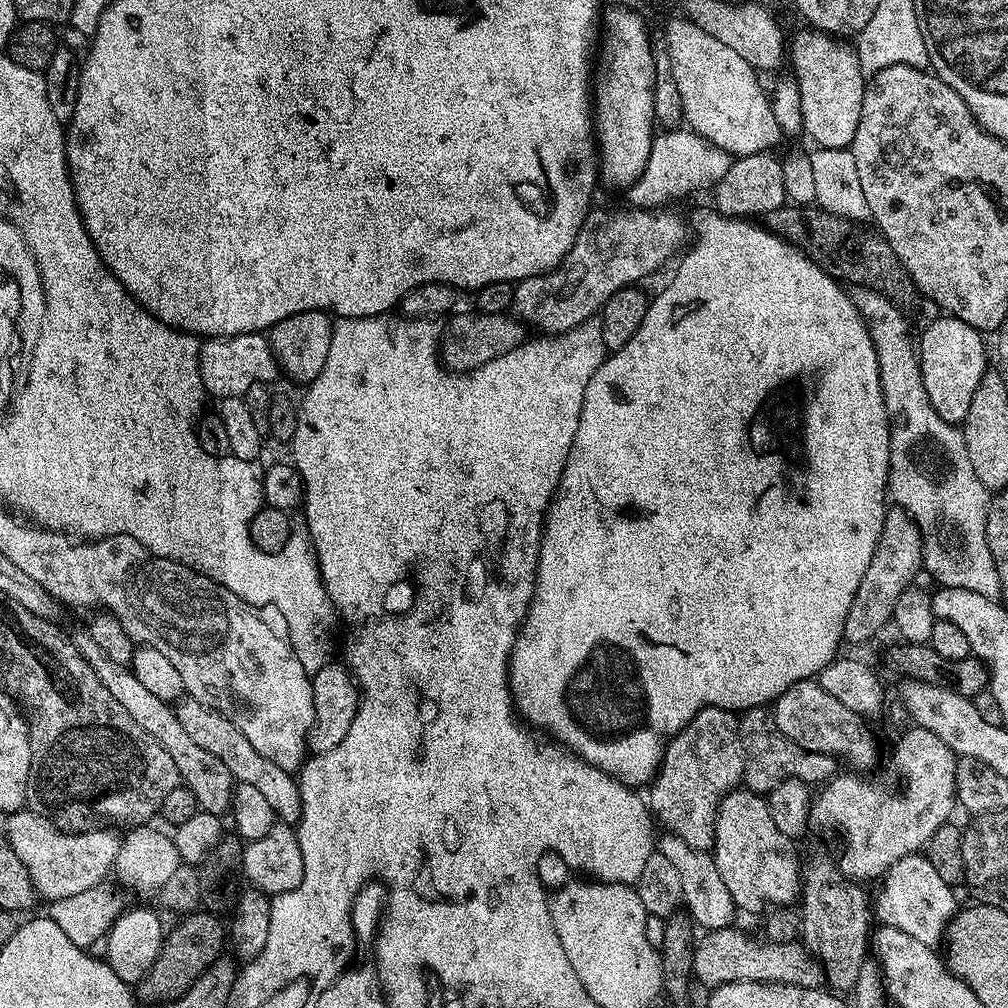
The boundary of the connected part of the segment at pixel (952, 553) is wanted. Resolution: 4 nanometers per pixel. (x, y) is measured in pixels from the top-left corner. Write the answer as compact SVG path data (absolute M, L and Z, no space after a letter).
M863 286L857 287L851 297L878 354L882 396L890 426L891 503L896 503L897 509L905 508L912 523L920 529L924 542L922 567L936 579L937 585L970 590L996 600L1000 595L998 570L986 538L990 490L974 474L970 454L966 454L964 433L957 425L938 418L938 410L930 404L926 386L922 386L918 348L896 301L875 288Z

